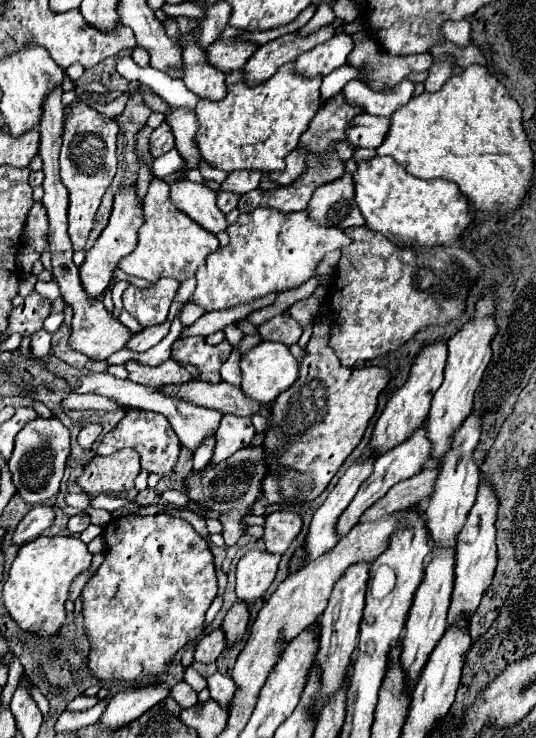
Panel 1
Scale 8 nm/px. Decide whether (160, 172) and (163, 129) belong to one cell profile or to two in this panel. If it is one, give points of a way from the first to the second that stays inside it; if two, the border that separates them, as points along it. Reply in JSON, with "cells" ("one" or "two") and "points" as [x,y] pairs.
{"cells":"two","points":[[153,159],[159,158],[160,156],[162,156],[162,154],[167,154],[168,152],[170,152],[170,150],[173,150],[175,147]]}

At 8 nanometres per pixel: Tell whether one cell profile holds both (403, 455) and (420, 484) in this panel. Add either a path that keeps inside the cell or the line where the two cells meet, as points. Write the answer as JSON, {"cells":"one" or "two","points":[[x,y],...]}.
{"cells":"two","points":[[360,523],[361,517],[370,506],[384,498],[398,482],[419,474],[427,465]]}

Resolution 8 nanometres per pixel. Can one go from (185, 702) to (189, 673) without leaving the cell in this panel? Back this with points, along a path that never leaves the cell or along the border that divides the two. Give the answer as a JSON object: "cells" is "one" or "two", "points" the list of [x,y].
{"cells":"two","points":[[184,681],[190,684],[190,686],[192,686],[192,688],[194,688],[194,690],[197,693]]}

